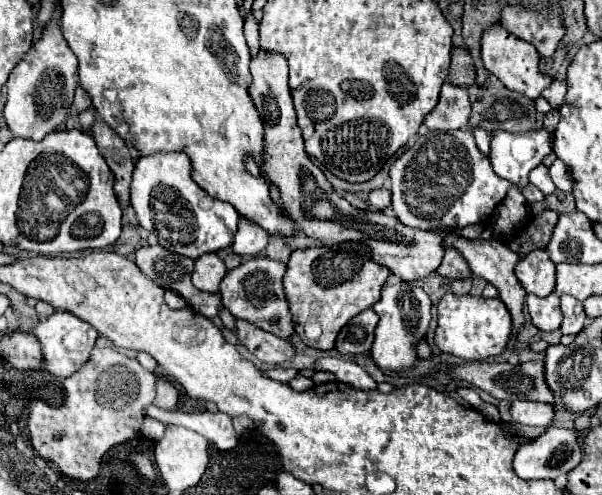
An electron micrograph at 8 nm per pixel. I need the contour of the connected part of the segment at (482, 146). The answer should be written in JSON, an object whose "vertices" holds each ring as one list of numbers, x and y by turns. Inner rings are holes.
{"vertices":[[474,129,474,139,476,139,476,147,482,155,490,153,490,135,486,135,486,131,482,129]]}

